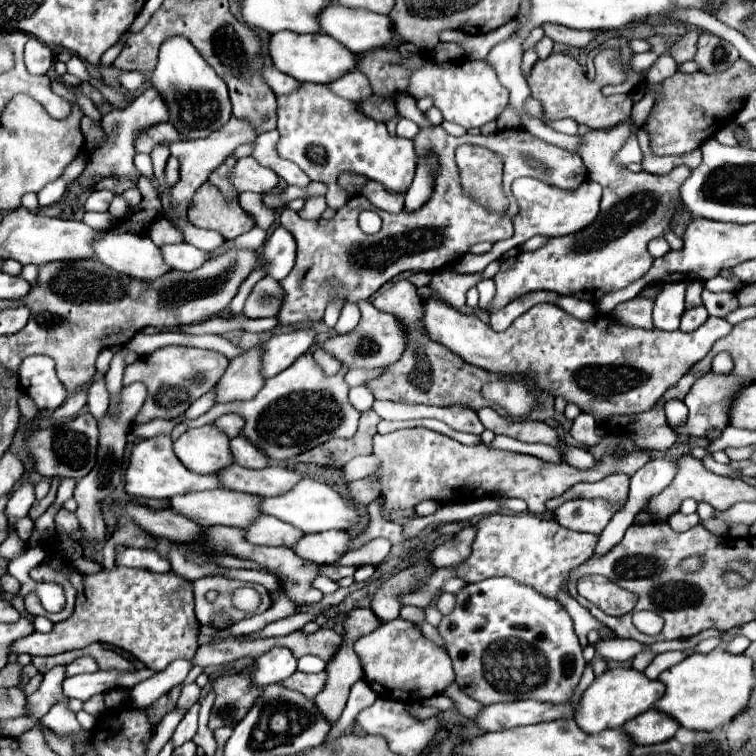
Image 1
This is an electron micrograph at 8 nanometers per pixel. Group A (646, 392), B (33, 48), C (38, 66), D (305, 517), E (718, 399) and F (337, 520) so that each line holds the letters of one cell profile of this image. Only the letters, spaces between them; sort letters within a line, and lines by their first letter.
A
B C
D F
E

